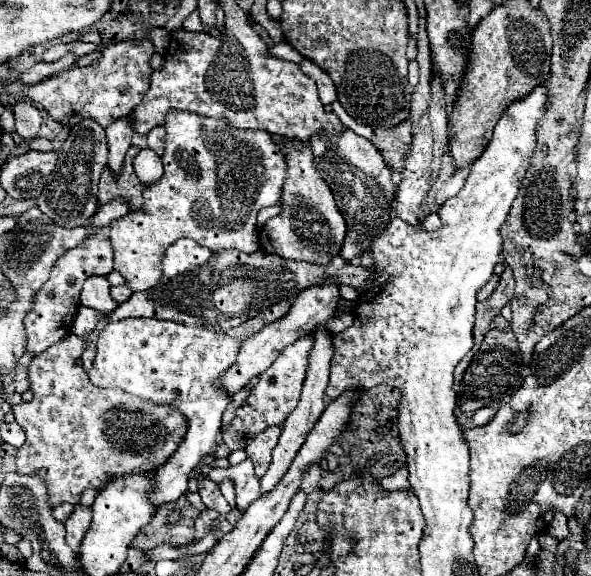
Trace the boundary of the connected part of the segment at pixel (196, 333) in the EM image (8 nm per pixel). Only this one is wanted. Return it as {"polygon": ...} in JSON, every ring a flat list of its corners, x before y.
{"polygon":[[120,319,104,325,96,345,96,359,88,373,96,387,118,387,154,403,170,403,188,419,186,437,164,467,154,473,154,487,150,491,150,501,156,507,172,503,186,493,188,473,216,447,222,413,232,401,216,381,220,373,234,363,242,341,232,339,226,333,204,327,186,327,162,319]]}

